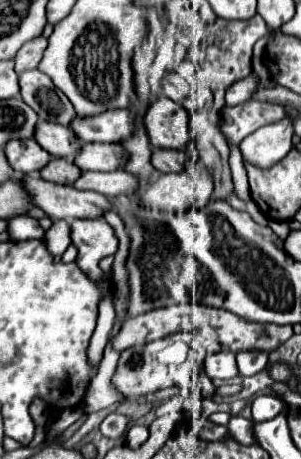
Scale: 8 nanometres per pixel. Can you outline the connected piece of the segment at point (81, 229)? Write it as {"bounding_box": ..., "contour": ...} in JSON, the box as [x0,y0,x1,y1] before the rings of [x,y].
{"bounding_box":[71,218,119,280],"contour":[[[87,218],[87,220],[73,220],[71,222],[71,238],[73,244],[79,248],[75,258],[77,266],[93,280],[101,280],[103,272],[99,270],[97,262],[103,256],[115,254],[119,240],[113,228],[103,218]]]}

